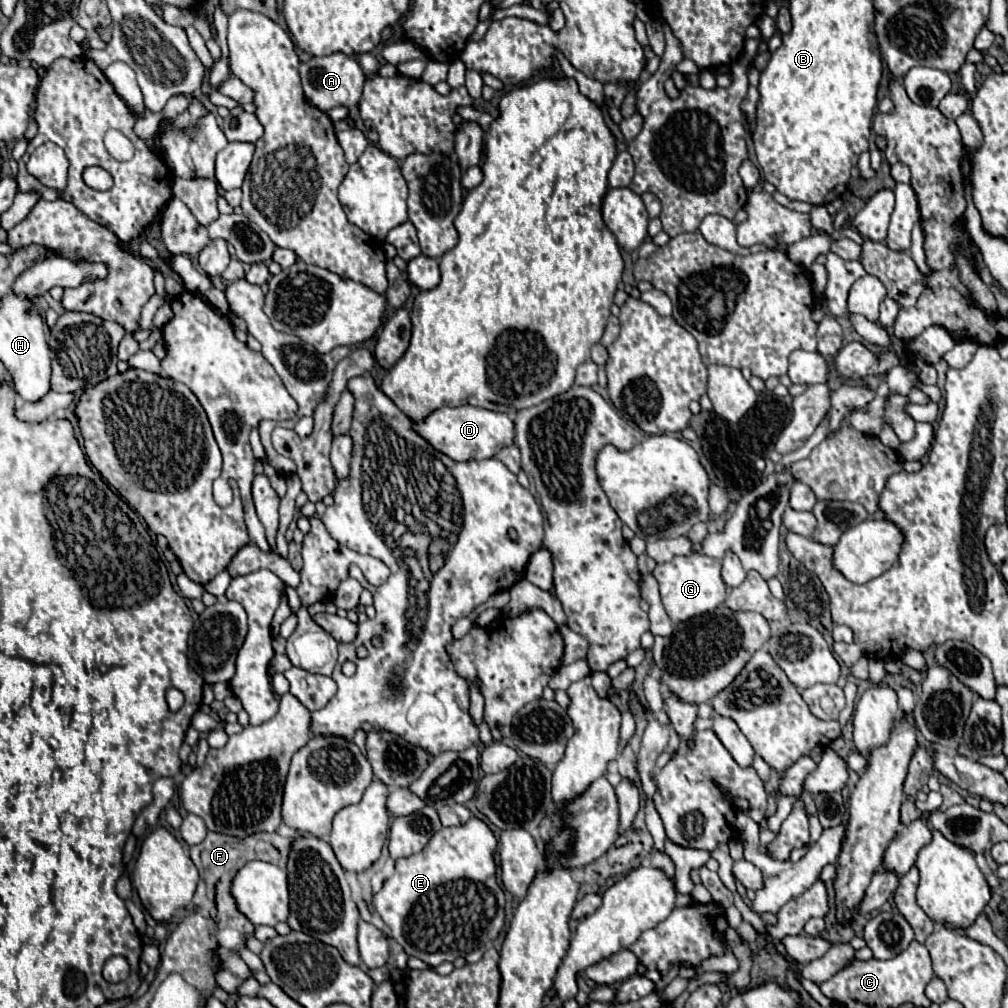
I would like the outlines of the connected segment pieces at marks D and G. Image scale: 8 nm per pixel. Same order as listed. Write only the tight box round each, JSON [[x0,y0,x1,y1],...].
[[414,406,514,460],[654,554,726,622]]

